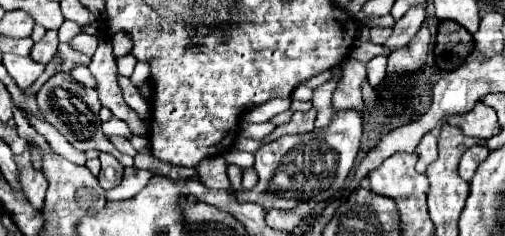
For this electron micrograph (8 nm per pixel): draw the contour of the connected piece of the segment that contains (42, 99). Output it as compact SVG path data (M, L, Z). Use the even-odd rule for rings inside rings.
M55 74L37 92L37 102L39 102L39 108L41 108L43 116L45 116L45 120L51 126L55 126L67 138L67 142L73 144L77 150L91 150L91 148L95 148L99 152L113 154L123 166L133 166L133 158L127 156L127 154L121 154L107 140L107 136L101 132L101 118L99 118L101 104L99 104L97 92L93 88L87 88L87 86L75 82L69 74Z

